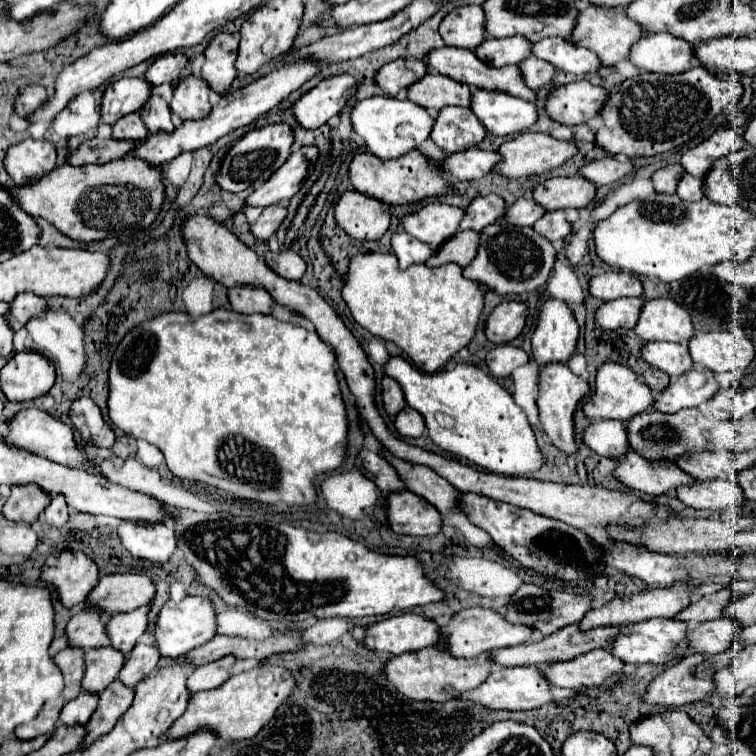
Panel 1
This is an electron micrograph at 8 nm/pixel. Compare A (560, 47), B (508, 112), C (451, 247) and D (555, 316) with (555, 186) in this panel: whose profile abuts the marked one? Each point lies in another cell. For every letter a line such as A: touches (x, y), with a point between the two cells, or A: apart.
A: apart
B: apart
C: apart
D: apart

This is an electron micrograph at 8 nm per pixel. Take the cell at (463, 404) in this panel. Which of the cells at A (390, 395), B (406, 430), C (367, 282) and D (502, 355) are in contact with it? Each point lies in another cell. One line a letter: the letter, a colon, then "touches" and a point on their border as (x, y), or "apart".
A: touches (401, 387)
B: touches (421, 416)
C: touches (419, 367)
D: touches (490, 374)

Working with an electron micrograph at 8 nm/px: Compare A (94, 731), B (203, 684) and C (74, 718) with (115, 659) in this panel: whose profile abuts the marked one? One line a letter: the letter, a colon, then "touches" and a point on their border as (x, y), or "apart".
A: touches (107, 685)
B: apart
C: touches (90, 692)

